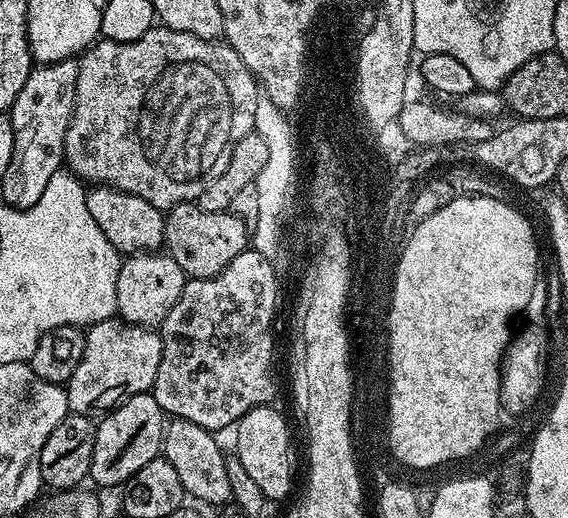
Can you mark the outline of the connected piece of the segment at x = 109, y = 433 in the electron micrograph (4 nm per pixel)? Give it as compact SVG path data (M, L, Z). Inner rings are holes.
M149 392L129 396L114 410L107 411L98 419L95 427L90 481L95 481L96 487L122 487L134 474L141 472L141 468L145 468L149 460L160 457L164 429L165 415L161 404L157 404L157 400Z

